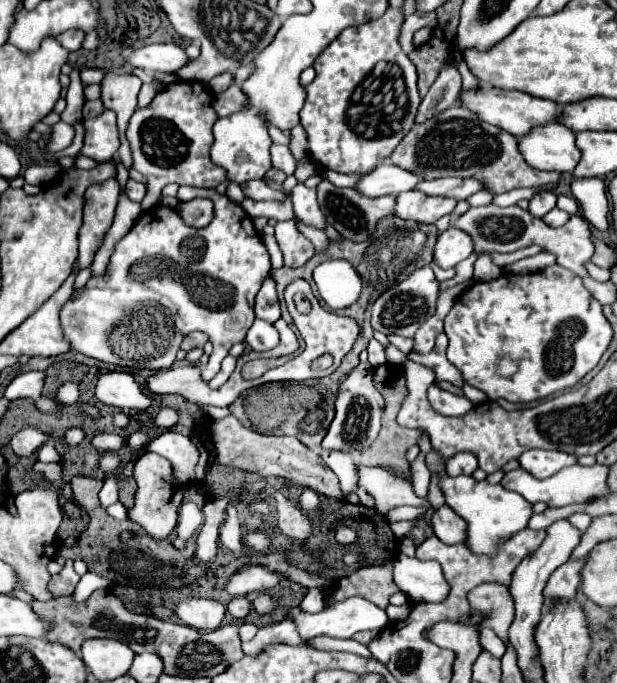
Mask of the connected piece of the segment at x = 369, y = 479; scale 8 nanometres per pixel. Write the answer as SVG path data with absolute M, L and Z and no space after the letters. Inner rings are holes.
M359 466L359 485L365 488L369 494L373 494L375 502L377 502L377 512L385 514L387 510L401 506L401 504L409 504L409 506L417 506L417 508L431 508L431 504L425 498L415 496L411 484L387 470L379 470L379 474L375 474L375 468L365 468Z

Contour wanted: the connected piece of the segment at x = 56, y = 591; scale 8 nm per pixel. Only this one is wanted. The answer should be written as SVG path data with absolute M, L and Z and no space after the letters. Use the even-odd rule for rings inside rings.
M67 560L63 570L59 574L51 576L49 590L53 592L53 596L67 596L67 594L73 594L77 582L79 582L79 576L73 570L73 561Z

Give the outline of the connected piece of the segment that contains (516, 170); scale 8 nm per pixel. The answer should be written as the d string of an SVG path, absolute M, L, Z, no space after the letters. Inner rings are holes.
M451 106L427 122L415 124L413 130L399 142L389 162L423 180L447 176L475 178L493 194L503 194L513 188L541 188L549 182L557 182L561 176L559 172L539 172L527 166L523 158L519 158L513 134L479 120L463 106Z

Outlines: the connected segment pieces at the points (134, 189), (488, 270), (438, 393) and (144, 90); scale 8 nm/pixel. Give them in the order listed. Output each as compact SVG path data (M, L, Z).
M129 178L127 184L125 184L125 194L127 194L129 200L139 202L143 198L143 194L145 194L145 184L143 182L135 182L135 180Z
M479 256L479 260L475 262L475 272L473 272L475 282L489 282L489 280L499 278L501 274L503 274L503 270L499 266L495 266L489 256Z
M437 386L429 388L427 398L429 398L431 408L435 408L435 412L445 414L445 416L463 416L473 408L473 404L465 396L447 394L447 392L439 390Z
M153 78L153 82L149 82L149 84L143 84L141 86L141 92L139 92L139 108L145 108L151 100L153 100L153 96L157 94L157 88L159 86L163 86L163 82L161 80L157 80L157 78Z

